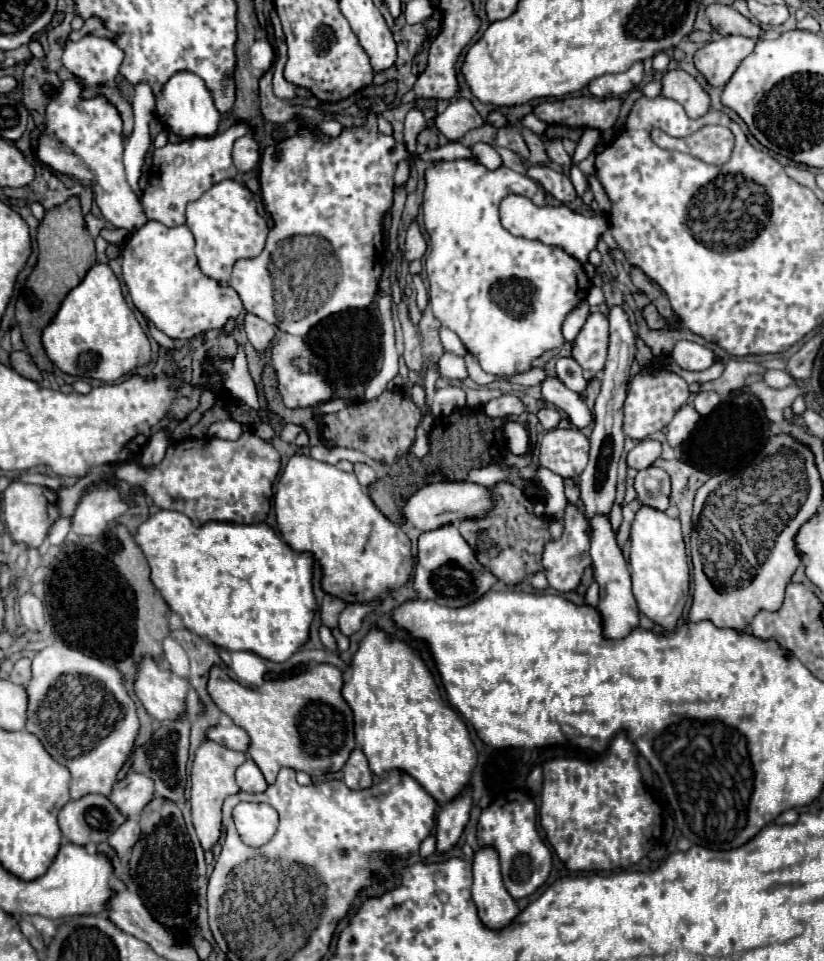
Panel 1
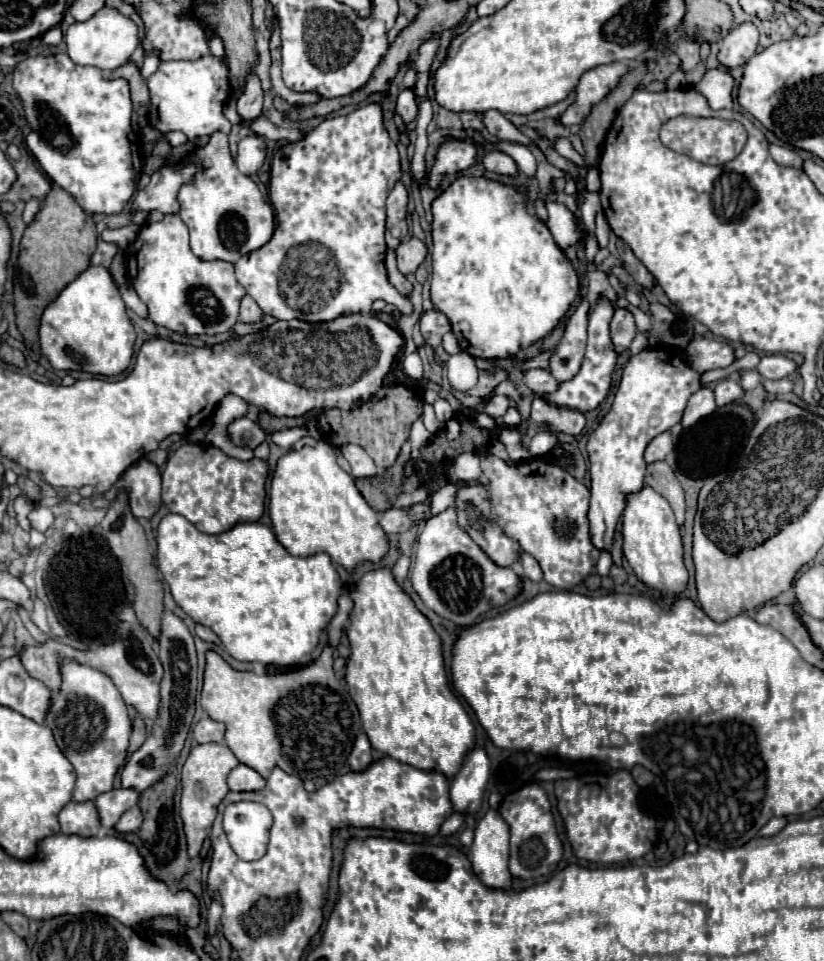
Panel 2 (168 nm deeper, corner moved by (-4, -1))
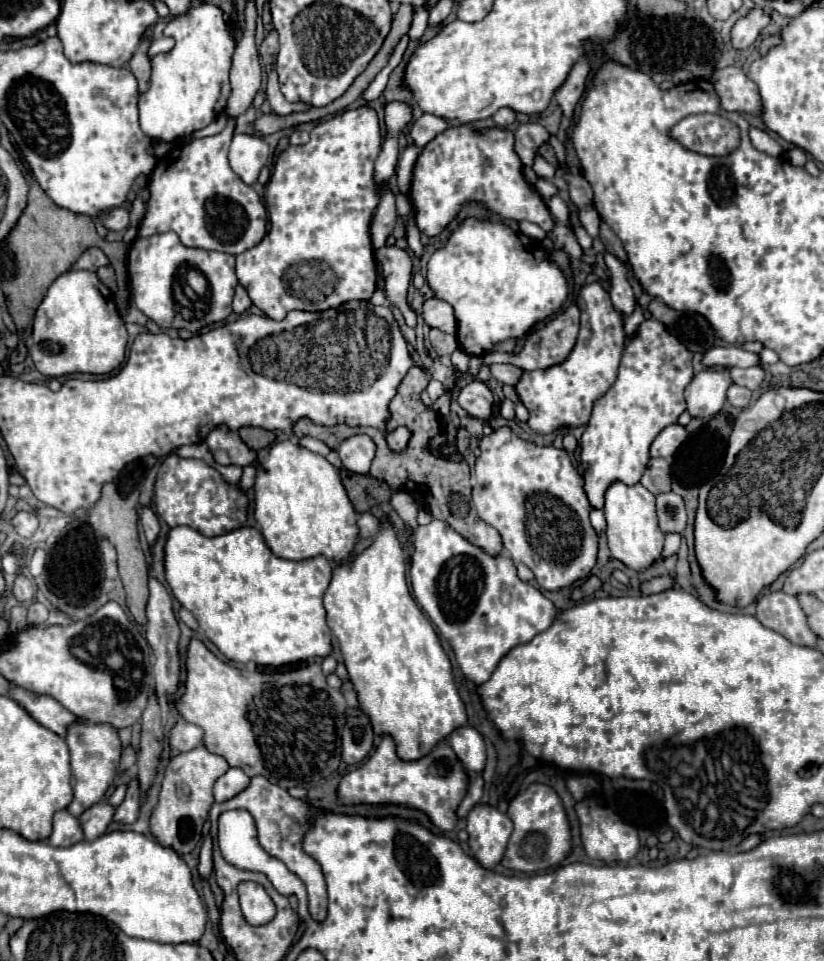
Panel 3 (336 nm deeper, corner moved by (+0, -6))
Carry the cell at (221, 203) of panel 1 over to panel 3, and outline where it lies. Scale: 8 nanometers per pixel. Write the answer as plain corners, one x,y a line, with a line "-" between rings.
228,118
220,134
196,138
174,148
150,174
148,210
136,238
174,230
184,246
242,254
266,234
266,208
252,186
246,186
228,164
228,146
236,118

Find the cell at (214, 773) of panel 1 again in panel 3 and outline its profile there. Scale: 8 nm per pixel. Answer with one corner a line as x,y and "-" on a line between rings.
196,746
190,752
182,752
170,758
164,770
158,804
154,806
150,818
150,832
154,834
154,838
164,846
172,846
178,854
192,852
192,848
200,840
202,824
208,818
208,810
214,804
212,786
216,778
220,778
228,768
230,766
222,756
208,752
204,746

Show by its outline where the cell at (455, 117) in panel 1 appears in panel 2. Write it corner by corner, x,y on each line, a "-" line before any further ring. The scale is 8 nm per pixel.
486,111
482,123
484,123
486,131
490,135
494,135
496,139
500,139
500,141
510,141
510,143
532,145
532,147
535,147
533,140
526,135
522,135
516,129
516,125
512,125
508,119
504,119
504,115
500,111

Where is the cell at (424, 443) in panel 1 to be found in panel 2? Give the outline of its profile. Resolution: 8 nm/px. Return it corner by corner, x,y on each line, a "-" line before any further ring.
424,403
422,416
426,429
429,430
431,434
435,434
440,428
440,423
436,418
433,405

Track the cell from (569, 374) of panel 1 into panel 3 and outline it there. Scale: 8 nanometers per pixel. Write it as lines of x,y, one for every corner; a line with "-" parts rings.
568,306
564,312
560,312
556,318
552,318
550,322
546,322
544,328
534,330
532,334
528,334
522,350
518,354
512,352
488,352
482,356
484,364
490,362
506,362
506,364
514,364
522,370
544,370
550,368
562,360
566,360
566,356
570,354
570,350
574,348
576,336
578,336
578,320
580,320
580,310
578,306

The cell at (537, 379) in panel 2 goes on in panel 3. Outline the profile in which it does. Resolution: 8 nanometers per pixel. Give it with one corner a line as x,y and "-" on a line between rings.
490,364
490,374
492,374
498,382
514,386
514,384
518,382
522,370
516,368
516,366
510,366
510,364

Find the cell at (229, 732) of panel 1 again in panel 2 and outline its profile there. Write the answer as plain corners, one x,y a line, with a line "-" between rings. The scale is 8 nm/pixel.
202,717
194,729
194,739
198,743
226,743
226,725
210,717

